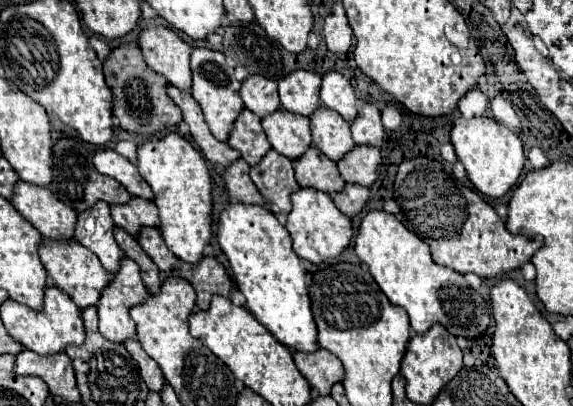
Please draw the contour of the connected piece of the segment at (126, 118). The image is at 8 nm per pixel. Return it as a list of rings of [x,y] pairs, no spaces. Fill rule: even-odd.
[[[124,43],[112,49],[104,61],[104,77],[106,77],[106,85],[114,95],[112,113],[114,117],[118,117],[122,129],[138,133],[142,137],[154,137],[154,135],[158,137],[166,125],[176,125],[182,119],[180,109],[166,95],[166,79],[154,73],[154,69],[150,69],[144,63],[138,43],[134,45]]]

